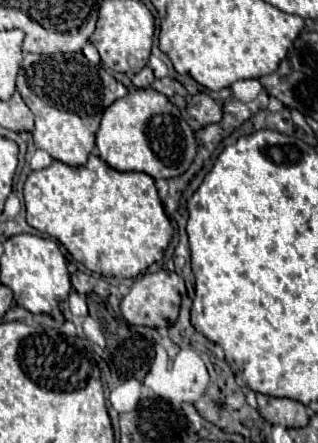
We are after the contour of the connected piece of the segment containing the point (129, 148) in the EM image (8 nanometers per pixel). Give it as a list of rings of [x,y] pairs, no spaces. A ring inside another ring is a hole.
[[[132,89],[126,97],[114,101],[102,115],[96,133],[96,147],[116,171],[142,171],[154,179],[170,179],[182,175],[196,155],[194,131],[184,121],[182,113],[154,89]]]

